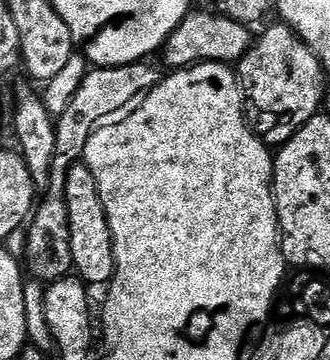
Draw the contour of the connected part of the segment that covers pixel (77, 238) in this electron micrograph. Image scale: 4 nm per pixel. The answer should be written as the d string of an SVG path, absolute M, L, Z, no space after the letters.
M78 164L71 168L71 172L67 172L65 199L67 220L71 228L71 256L76 277L90 287L104 287L112 282L117 265L113 251L113 233L109 227L107 212L103 208L103 200L99 196L99 188L95 184L95 176L89 166Z

